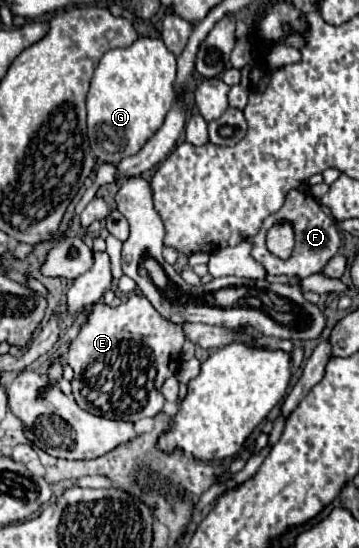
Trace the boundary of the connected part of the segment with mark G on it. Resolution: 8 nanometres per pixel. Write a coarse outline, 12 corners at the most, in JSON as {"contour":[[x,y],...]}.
{"contour":[[157,37],[101,57],[87,137],[117,165],[175,99],[175,55]]}

